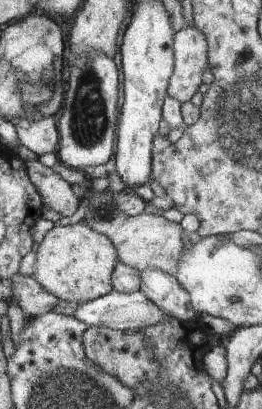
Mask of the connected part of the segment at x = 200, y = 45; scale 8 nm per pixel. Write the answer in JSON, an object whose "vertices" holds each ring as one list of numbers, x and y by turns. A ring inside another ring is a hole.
{"vertices":[[196,26,176,33,175,71,168,84,168,94,184,104,202,85,203,73,209,66,208,41]]}

